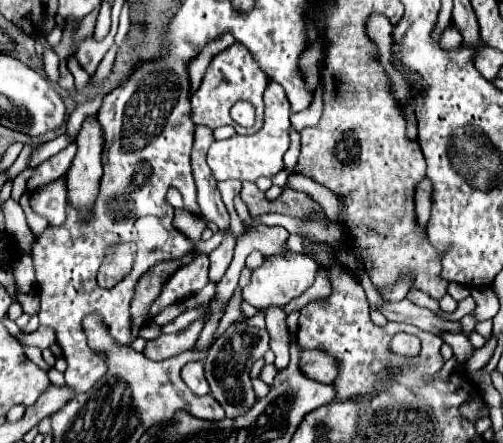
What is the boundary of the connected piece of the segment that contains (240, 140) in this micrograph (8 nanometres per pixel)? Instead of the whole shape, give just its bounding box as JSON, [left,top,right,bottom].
[208,81,290,181]

